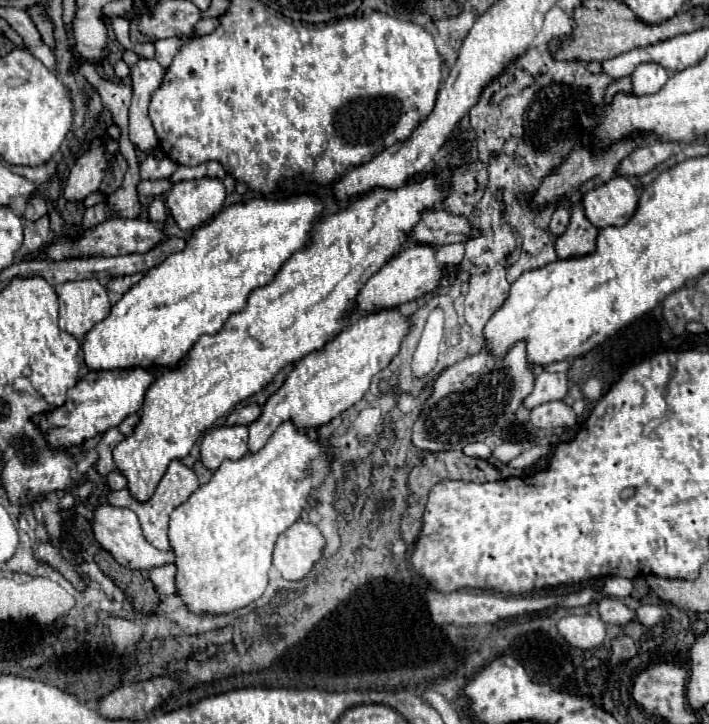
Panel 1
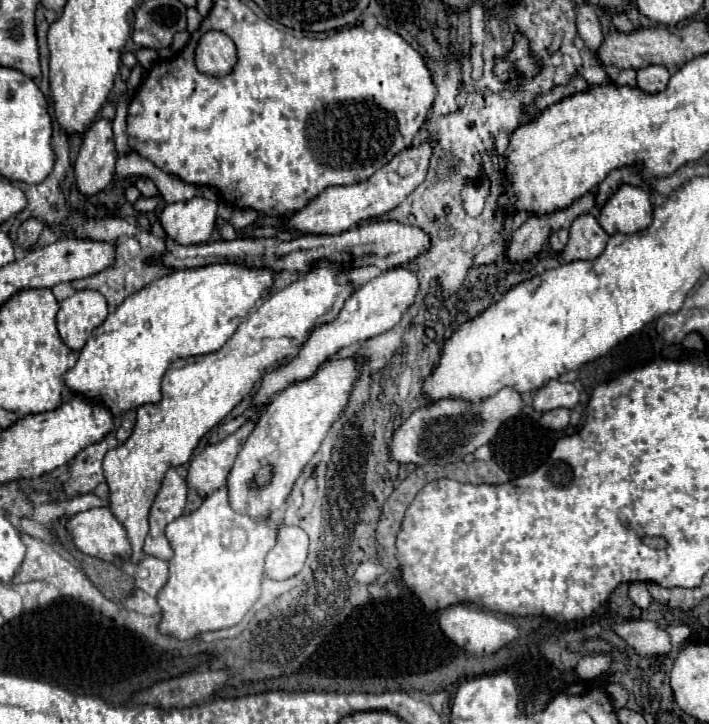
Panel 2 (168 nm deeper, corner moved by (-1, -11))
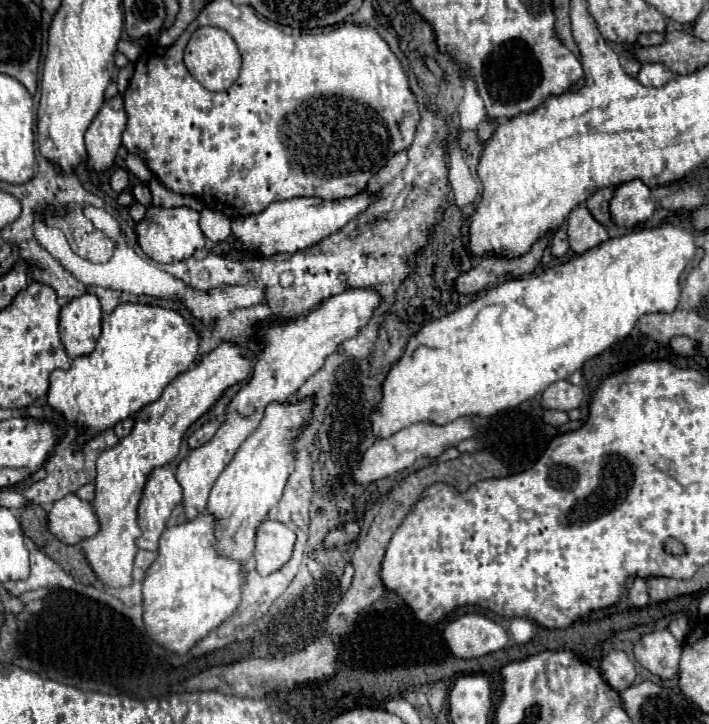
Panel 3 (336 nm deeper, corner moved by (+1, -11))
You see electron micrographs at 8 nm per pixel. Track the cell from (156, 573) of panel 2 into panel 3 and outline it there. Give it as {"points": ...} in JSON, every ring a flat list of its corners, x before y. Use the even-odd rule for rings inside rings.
{"points":[[138,550,136,560,134,560,134,572,132,578,134,580,142,580,146,574,146,568,156,560,156,552,148,552,148,550]]}

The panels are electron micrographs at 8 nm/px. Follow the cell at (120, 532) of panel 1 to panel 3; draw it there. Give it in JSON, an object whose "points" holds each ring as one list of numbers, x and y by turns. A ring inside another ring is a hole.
{"points":[[68,494,52,504,52,508,48,512,48,530,64,544,78,544,82,538,94,536,98,532,98,518,94,516,90,502,84,502,78,496]]}

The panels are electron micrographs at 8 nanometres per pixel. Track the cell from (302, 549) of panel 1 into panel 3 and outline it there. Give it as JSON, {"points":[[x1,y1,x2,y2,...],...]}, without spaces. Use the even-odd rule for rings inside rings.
{"points":[[264,520,256,530,254,560,258,574,266,576,282,568,292,556,294,542,294,532,290,532,290,528,286,528,282,522]]}

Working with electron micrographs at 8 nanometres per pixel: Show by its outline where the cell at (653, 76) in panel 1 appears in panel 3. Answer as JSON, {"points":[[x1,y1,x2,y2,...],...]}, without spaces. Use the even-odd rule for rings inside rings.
{"points":[[646,62,642,64,640,72,638,72,638,82,644,84,644,86,654,86,654,88,660,88,664,86,666,82,670,82,676,74,670,72,664,64,652,64,652,62]]}

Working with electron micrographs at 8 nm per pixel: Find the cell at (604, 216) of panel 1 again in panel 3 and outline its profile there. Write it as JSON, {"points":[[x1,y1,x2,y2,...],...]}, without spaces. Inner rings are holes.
{"points":[[630,180,616,188,610,202,610,214,618,228,630,230,634,224,646,222,656,210,656,200,642,180]]}

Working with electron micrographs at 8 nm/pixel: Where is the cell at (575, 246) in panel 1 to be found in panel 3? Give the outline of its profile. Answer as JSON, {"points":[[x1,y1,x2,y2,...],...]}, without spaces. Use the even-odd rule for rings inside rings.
{"points":[[576,206,568,216,568,240,570,248,576,254,584,254,586,250,606,242,608,230,592,218,586,206]]}

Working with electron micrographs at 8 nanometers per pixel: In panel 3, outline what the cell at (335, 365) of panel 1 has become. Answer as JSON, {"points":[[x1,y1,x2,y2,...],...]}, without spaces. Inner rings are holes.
{"points":[[312,398,294,404,270,404,258,430,244,440,210,492,206,512,214,516,216,550,220,556,240,562,242,574,246,574,246,562,254,554,256,528,266,518,268,510,280,500,282,488,294,468,292,442,300,434,302,424,312,420,312,404]]}

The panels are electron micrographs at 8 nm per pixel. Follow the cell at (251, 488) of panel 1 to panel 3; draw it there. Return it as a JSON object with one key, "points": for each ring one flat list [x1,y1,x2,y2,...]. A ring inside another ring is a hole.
{"points":[[200,514,192,522,166,528,160,538,158,558,142,580,146,632,156,644,176,654,186,654,198,640,230,618,240,604,242,574,234,560,216,554,212,524,210,514]]}

